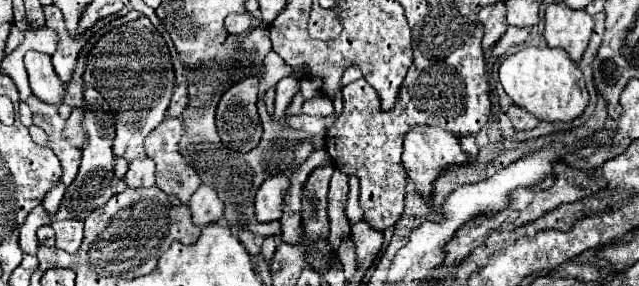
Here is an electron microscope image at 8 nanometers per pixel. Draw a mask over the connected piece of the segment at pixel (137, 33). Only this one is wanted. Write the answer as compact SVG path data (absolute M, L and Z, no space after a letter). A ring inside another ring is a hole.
M139 17L131 23L125 23L123 27L105 33L87 57L85 85L97 89L113 111L117 129L113 155L123 157L115 159L113 169L115 179L123 179L129 167L127 161L145 157L143 141L163 121L173 95L175 75L165 39L147 17Z

